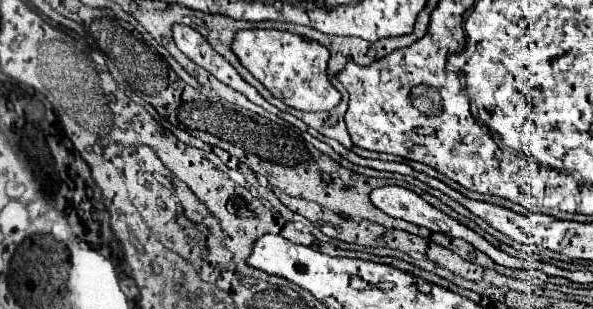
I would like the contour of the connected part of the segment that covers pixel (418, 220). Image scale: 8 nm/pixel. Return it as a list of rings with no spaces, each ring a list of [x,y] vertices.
[[[386,185],[386,187],[378,187],[378,189],[374,189],[372,191],[372,195],[370,195],[370,199],[372,199],[372,203],[380,209],[380,211],[384,211],[386,215],[390,215],[390,217],[398,217],[398,219],[404,219],[404,221],[410,221],[410,223],[416,223],[416,225],[420,225],[420,227],[426,227],[426,229],[430,229],[432,233],[444,233],[444,235],[450,235],[450,237],[460,237],[460,239],[464,239],[464,241],[468,241],[468,243],[472,243],[474,247],[478,247],[482,253],[486,253],[494,263],[498,263],[498,265],[504,265],[504,267],[522,267],[522,269],[532,269],[532,267],[536,267],[536,269],[542,269],[542,271],[550,271],[550,269],[554,269],[554,275],[562,275],[562,269],[558,269],[558,267],[552,267],[552,265],[548,265],[548,263],[526,263],[526,261],[522,261],[522,259],[516,259],[516,257],[512,257],[512,255],[508,255],[508,253],[504,253],[504,251],[500,251],[500,249],[496,249],[494,245],[490,245],[484,237],[480,237],[476,231],[472,231],[472,229],[468,229],[468,227],[464,227],[462,223],[458,223],[456,219],[452,219],[450,215],[446,215],[446,213],[442,213],[440,209],[436,209],[436,207],[432,207],[430,203],[426,203],[420,195],[416,195],[414,191],[410,191],[410,189],[404,189],[404,187],[400,187],[400,185]]]

